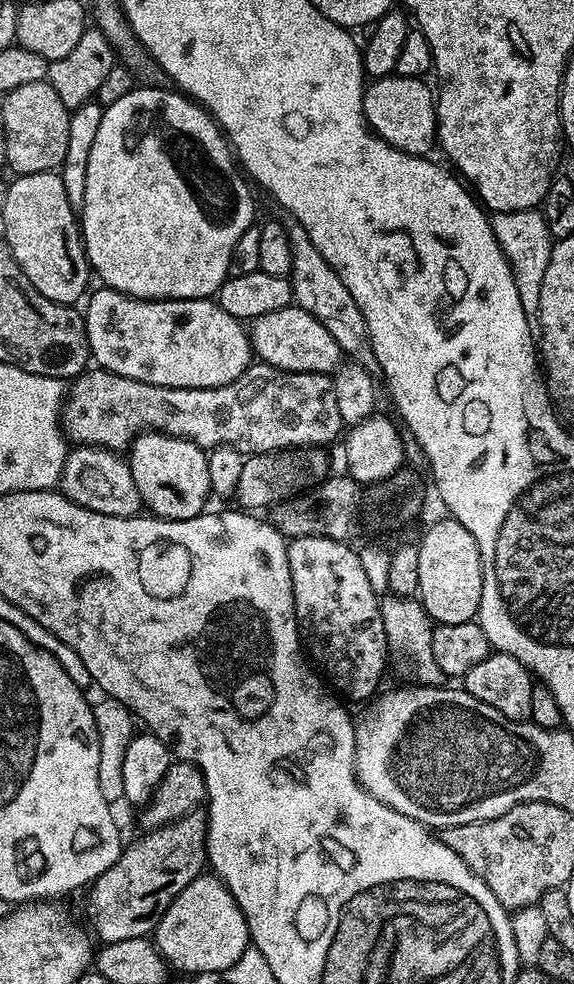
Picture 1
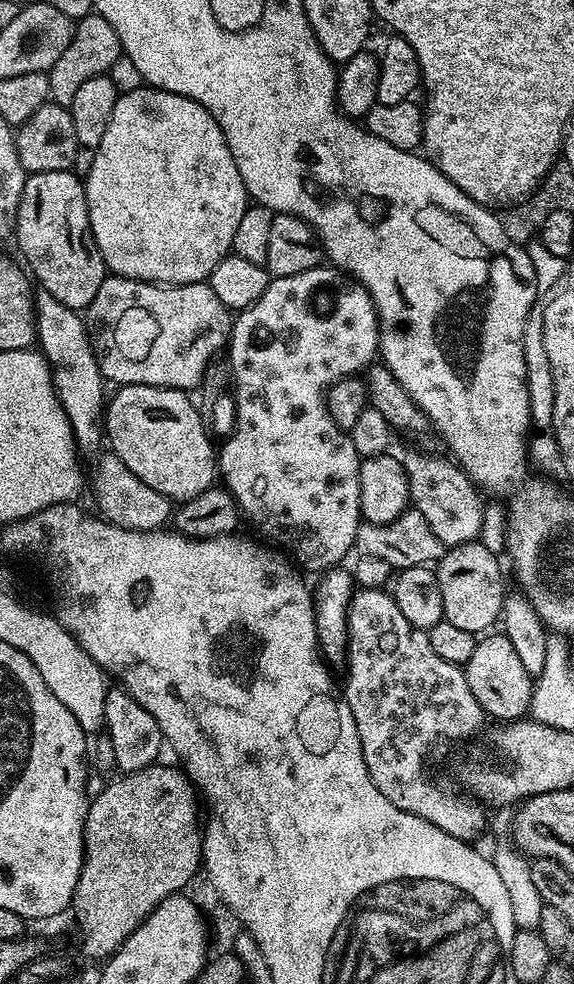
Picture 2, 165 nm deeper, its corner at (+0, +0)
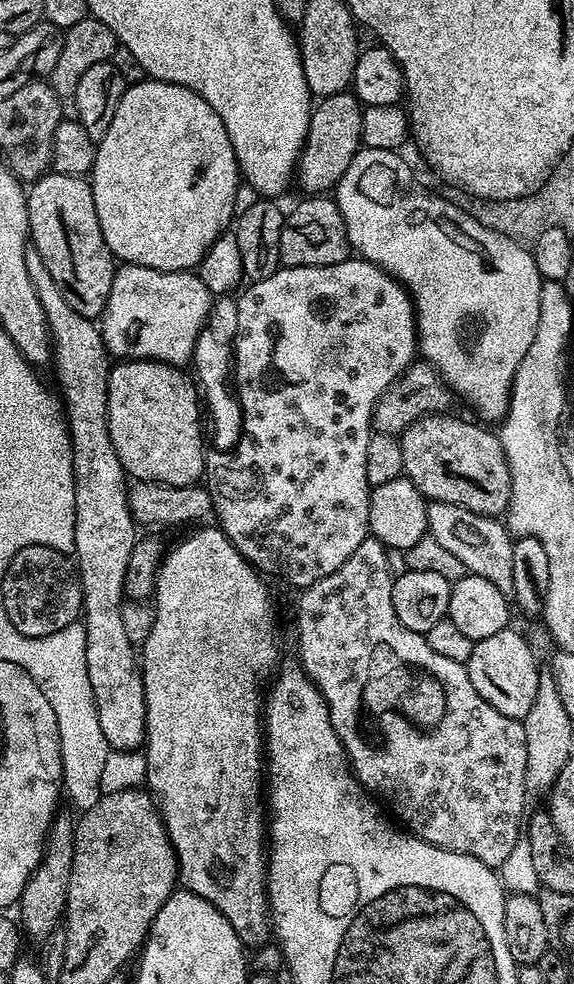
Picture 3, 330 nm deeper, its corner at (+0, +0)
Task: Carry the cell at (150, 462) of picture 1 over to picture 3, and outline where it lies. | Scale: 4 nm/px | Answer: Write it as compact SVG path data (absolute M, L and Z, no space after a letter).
M126 360L111 365L108 374L110 442L114 442L118 462L122 462L125 473L133 481L186 487L195 485L204 476L206 436L200 433L202 404L198 399L197 385L191 379L188 381L180 372L183 371L179 367L160 364L157 360Z

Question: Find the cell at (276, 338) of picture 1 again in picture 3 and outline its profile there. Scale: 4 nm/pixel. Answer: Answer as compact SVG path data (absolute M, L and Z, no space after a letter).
M452 415L423 416L400 433L403 475L418 486L425 501L437 500L484 516L503 517L508 511L512 483L500 437L493 429L492 432L488 429L491 427L467 424Z

